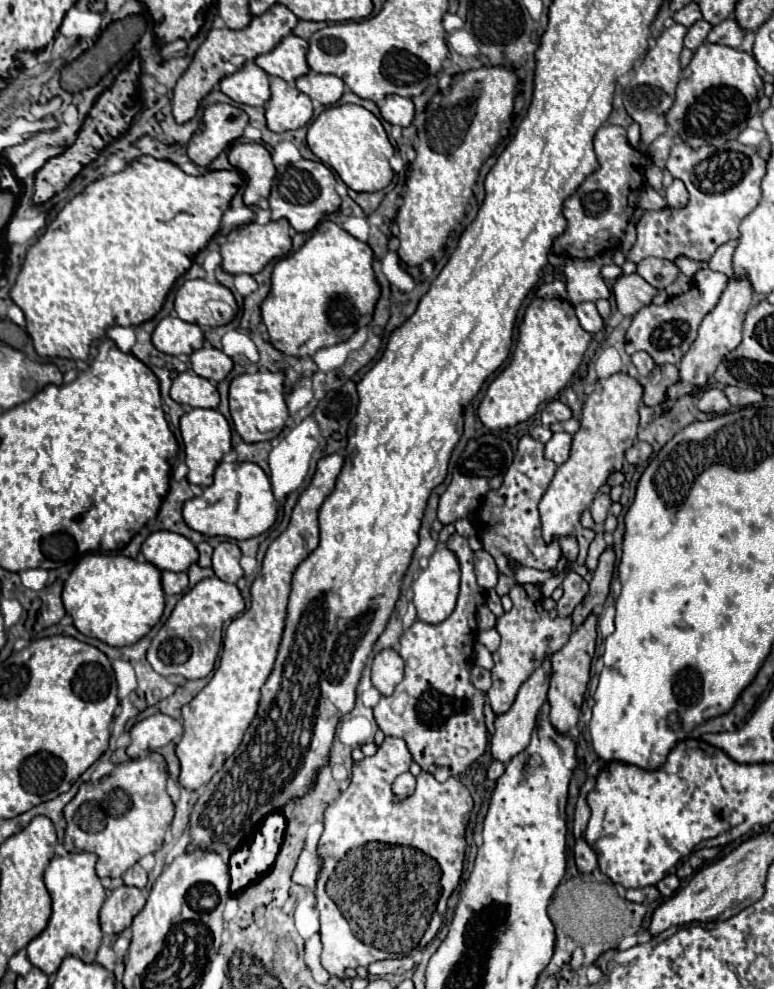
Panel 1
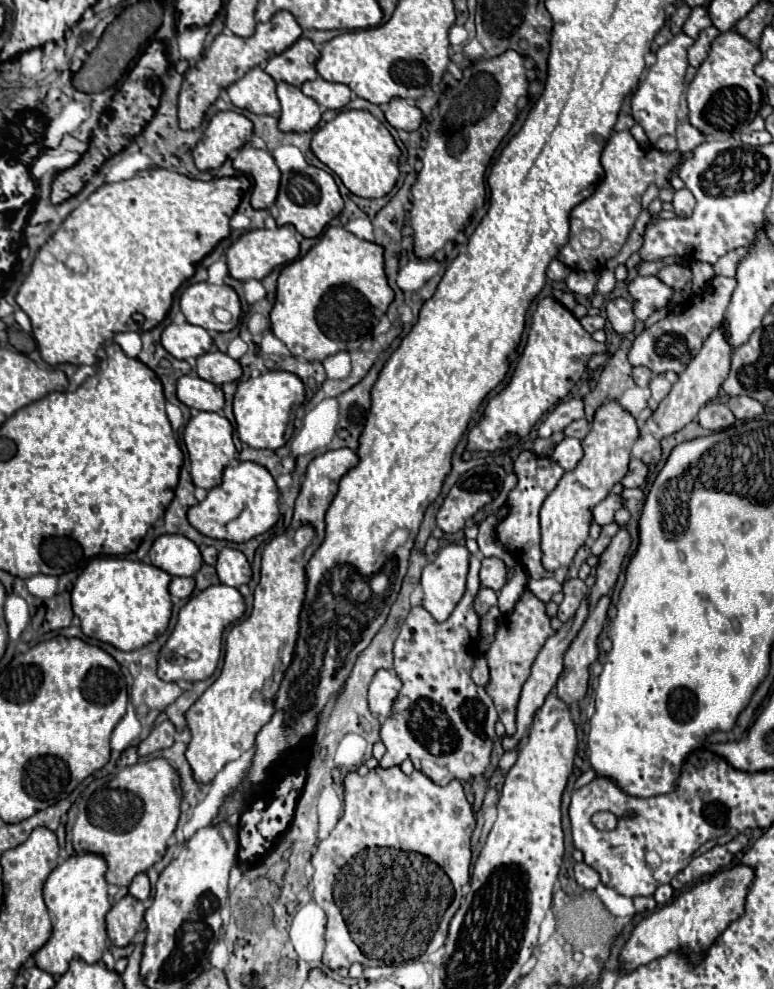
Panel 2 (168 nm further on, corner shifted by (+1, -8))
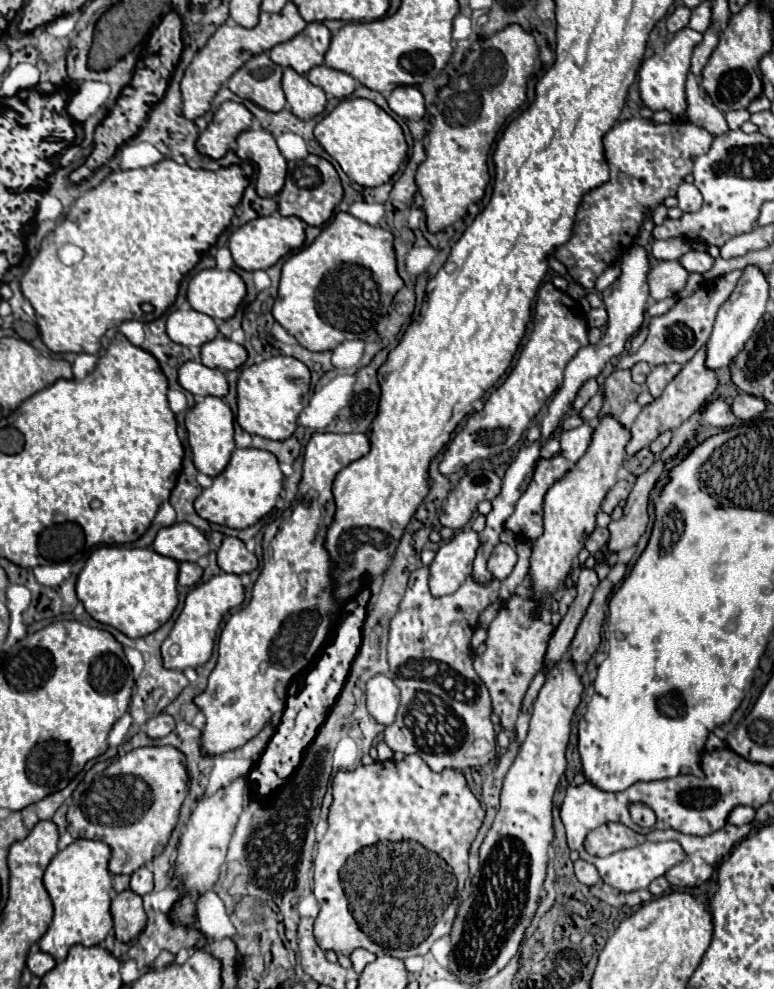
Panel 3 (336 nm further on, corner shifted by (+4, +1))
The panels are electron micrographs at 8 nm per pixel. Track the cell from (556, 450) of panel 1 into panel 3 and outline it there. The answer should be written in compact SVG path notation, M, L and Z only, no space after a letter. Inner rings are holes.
M582 424L580 428L566 430L560 434L560 444L562 444L562 456L568 458L568 462L576 464L584 452L588 450L592 442L592 432L594 428L590 424Z

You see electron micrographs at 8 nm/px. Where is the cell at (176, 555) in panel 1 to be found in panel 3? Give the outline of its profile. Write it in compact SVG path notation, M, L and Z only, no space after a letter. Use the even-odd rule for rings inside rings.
M176 522L160 528L154 540L154 550L178 562L198 562L210 552L210 542L196 526L188 522Z

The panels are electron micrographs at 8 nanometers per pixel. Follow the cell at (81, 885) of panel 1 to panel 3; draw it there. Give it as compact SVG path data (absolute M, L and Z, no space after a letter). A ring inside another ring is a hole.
M76 840L66 850L58 852L44 872L44 886L54 904L54 920L48 932L38 942L40 950L52 954L56 962L62 962L74 944L96 946L102 944L112 930L110 892L112 878L108 870L110 846L100 840Z

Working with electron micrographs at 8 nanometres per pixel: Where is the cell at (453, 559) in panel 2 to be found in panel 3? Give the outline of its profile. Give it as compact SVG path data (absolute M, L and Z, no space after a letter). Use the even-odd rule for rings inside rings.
M472 528L456 532L450 542L440 546L430 564L430 590L434 596L452 594L462 586L462 582L472 574L478 546L480 538Z

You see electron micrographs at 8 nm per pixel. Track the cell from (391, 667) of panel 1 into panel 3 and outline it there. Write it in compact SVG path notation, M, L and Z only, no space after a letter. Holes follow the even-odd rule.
M380 674L368 682L366 696L368 696L368 712L376 718L378 724L390 726L394 722L400 702L398 686L388 676Z

